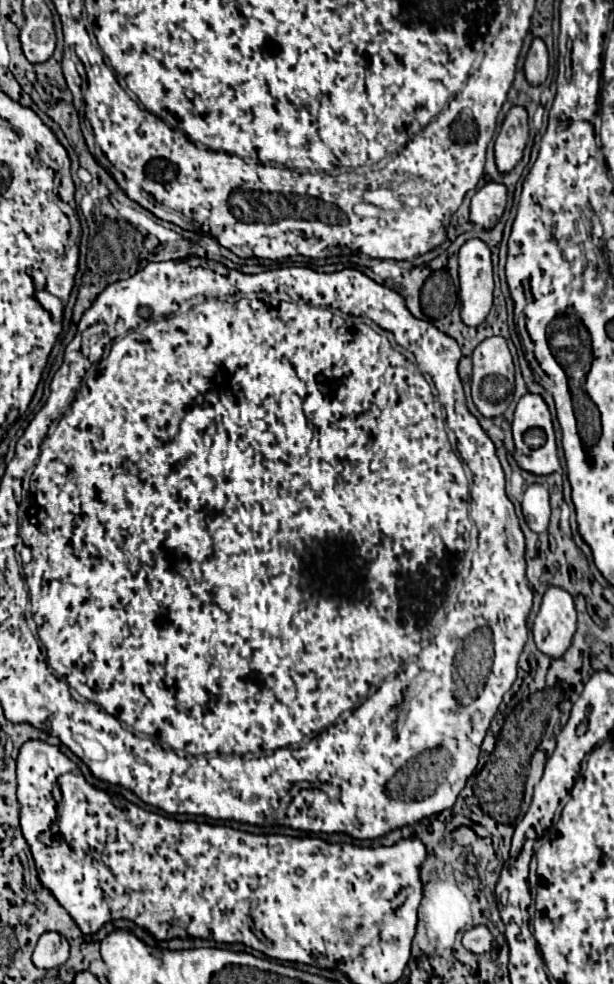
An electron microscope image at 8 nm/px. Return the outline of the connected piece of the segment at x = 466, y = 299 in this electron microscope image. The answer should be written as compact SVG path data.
M470 238L460 246L458 264L462 322L478 326L492 308L492 252L480 238Z

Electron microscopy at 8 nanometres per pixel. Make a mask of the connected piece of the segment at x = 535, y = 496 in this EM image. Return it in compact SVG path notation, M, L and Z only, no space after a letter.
M530 484L526 488L522 500L522 514L534 532L540 534L548 528L550 502L548 502L548 490L542 484Z

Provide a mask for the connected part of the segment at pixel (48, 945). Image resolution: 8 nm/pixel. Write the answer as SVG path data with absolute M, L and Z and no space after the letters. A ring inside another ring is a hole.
M44 932L32 954L36 968L56 968L68 960L68 940L58 932Z

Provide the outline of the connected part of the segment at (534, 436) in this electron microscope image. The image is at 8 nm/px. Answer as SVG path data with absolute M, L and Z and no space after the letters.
M528 392L520 398L516 412L514 412L514 420L512 420L512 434L514 434L514 444L516 444L514 458L520 464L520 468L524 468L532 474L538 474L538 476L552 474L560 468L556 438L554 438L554 430L552 430L552 416L540 394Z

